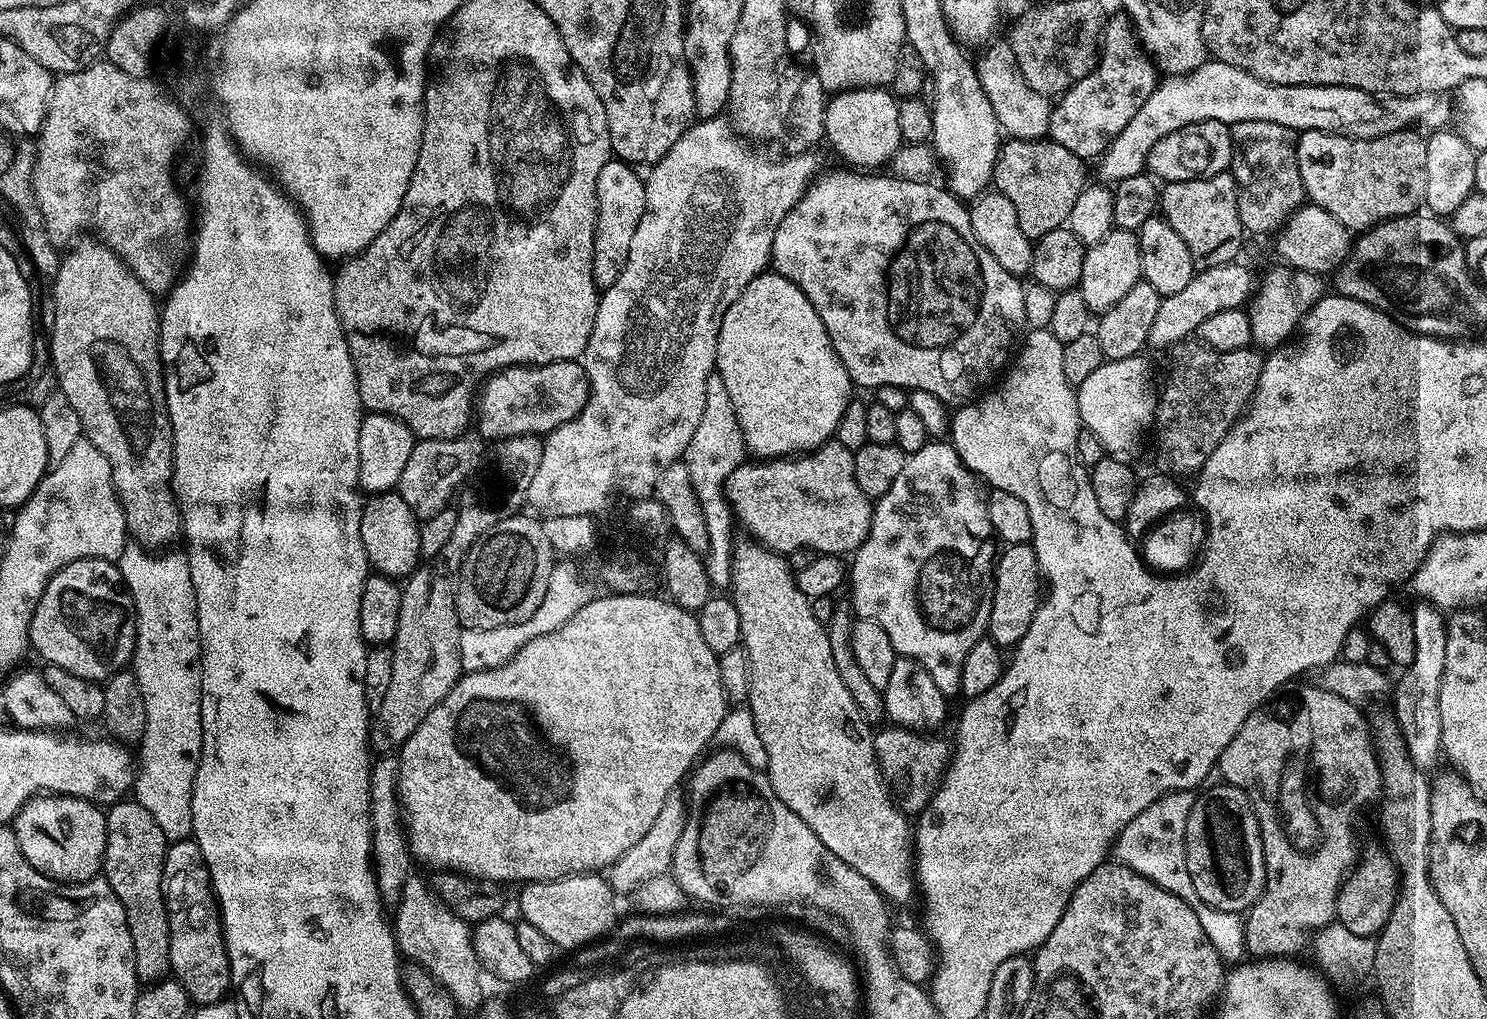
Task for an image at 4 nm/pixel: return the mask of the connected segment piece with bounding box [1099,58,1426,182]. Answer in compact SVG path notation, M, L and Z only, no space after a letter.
M1211 58L1202 66L1181 76L1168 76L1157 83L1156 89L1138 106L1138 114L1130 118L1126 130L1112 137L1107 152L1099 161L1100 172L1105 181L1115 182L1122 178L1130 178L1134 174L1144 172L1148 151L1174 130L1182 130L1182 126L1197 124L1203 120L1217 120L1226 125L1238 122L1278 122L1278 126L1293 128L1298 134L1302 132L1329 132L1335 136L1348 136L1352 140L1373 140L1386 134L1402 132L1413 127L1415 120L1424 116L1425 97L1422 96L1381 96L1374 92L1358 90L1350 86L1322 86L1321 84L1299 84L1298 86L1282 86L1262 82L1262 78L1254 78L1246 70L1238 66L1230 66L1221 60Z

